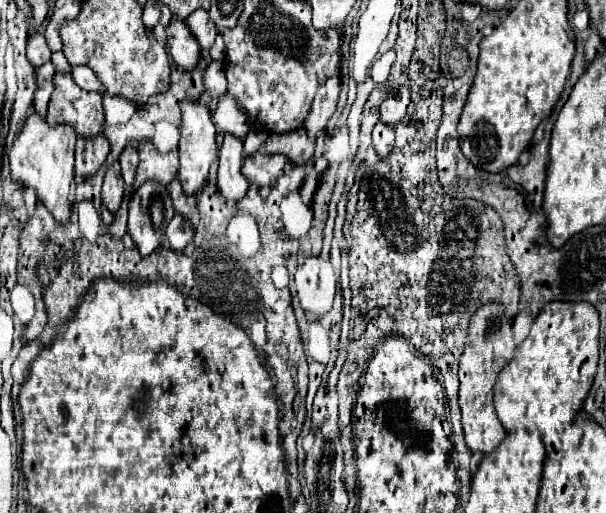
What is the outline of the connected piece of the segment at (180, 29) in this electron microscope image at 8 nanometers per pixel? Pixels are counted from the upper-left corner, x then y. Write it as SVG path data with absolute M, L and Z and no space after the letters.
M173 18L171 24L167 26L167 44L169 44L169 56L177 68L187 72L195 70L201 58L201 50L183 20L177 22Z

